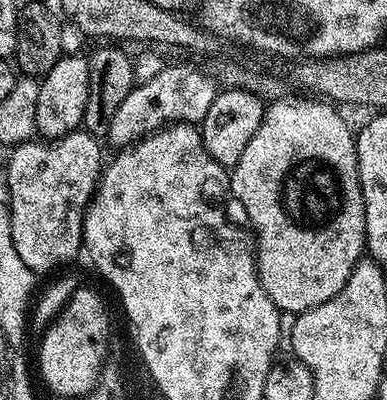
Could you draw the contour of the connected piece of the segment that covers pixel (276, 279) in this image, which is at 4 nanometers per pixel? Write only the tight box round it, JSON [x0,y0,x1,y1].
[231,94,365,313]

